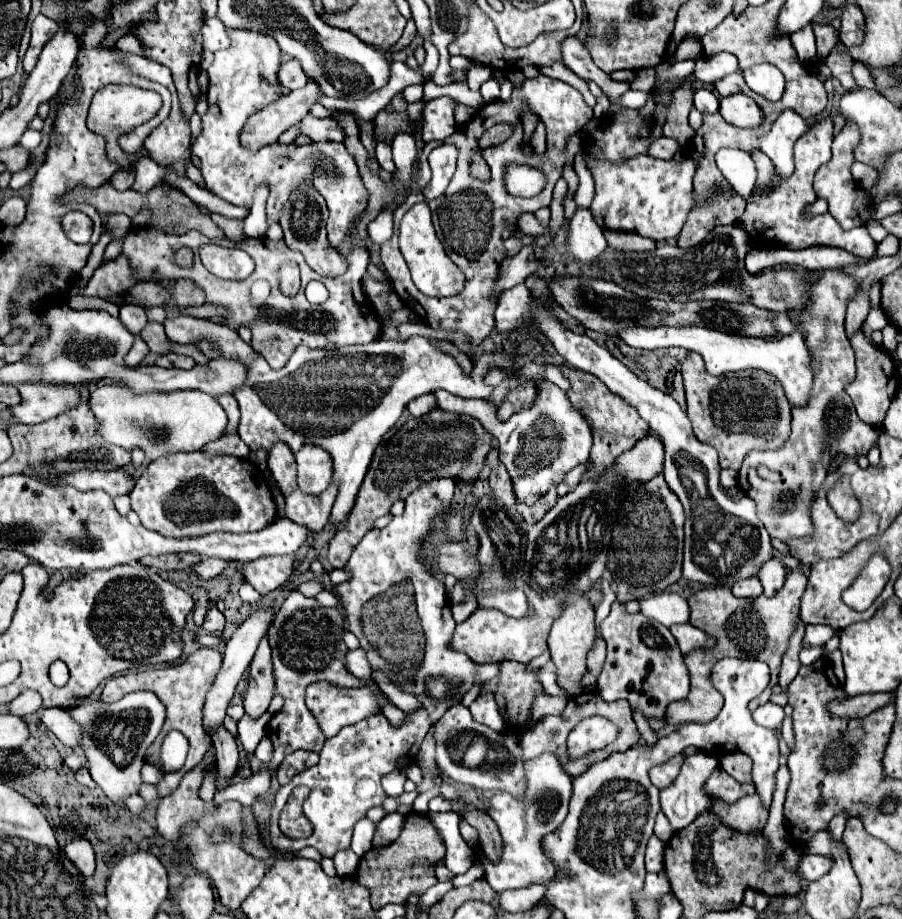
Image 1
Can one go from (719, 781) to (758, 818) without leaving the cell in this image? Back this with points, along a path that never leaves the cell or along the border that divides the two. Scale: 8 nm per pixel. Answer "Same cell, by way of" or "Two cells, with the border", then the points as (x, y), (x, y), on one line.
Two cells, with the border (712, 800), (722, 801), (727, 807), (732, 807), (734, 804), (738, 803), (738, 800), (741, 800), (746, 796), (757, 794)

